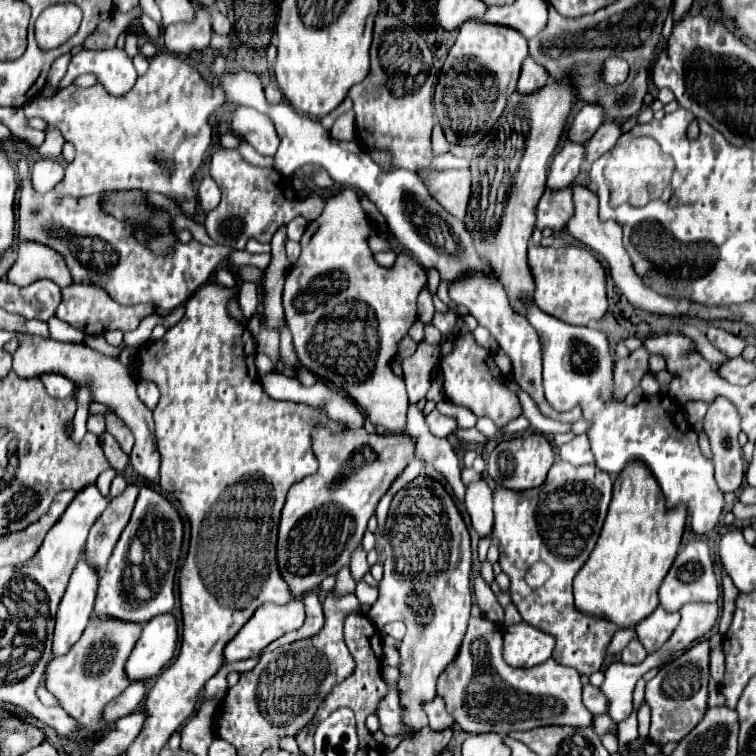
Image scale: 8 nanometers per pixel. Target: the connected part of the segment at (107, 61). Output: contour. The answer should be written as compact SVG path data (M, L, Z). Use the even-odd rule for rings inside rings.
M111 48L111 50L81 50L75 54L68 66L66 75L59 86L51 86L47 84L49 90L59 92L59 90L71 85L77 77L93 72L99 76L99 82L111 92L111 94L125 94L127 90L131 90L131 86L135 84L137 72L133 68L131 58L119 50L119 48Z

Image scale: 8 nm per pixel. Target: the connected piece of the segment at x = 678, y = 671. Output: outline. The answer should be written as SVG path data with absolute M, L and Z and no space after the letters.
M697 642L685 654L669 660L659 668L657 676L645 686L645 702L651 708L651 732L653 744L663 748L667 742L681 742L695 724L701 722L707 712L707 678L709 678L709 642Z

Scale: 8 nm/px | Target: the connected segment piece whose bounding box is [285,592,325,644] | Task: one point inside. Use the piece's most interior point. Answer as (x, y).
(314, 623)

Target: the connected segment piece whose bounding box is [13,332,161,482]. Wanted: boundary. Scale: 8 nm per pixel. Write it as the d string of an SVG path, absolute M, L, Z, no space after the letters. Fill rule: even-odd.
M15 332L19 340L17 348L17 360L13 360L13 370L21 378L33 378L45 372L55 372L63 374L69 380L73 380L77 386L87 386L93 400L105 404L109 410L113 410L133 432L135 436L135 446L131 452L131 466L135 472L149 482L157 480L159 476L159 464L161 464L161 454L155 446L155 436L153 436L153 416L151 410L139 400L137 396L137 384L129 376L129 370L125 364L121 364L117 358L111 358L107 354L101 354L97 350L87 348L85 344L73 344L73 342L57 342L53 338L43 338L37 334L23 334Z

